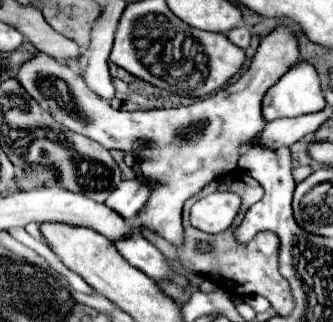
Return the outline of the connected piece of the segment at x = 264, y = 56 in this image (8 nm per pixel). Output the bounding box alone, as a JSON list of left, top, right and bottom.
[17,27,297,245]

